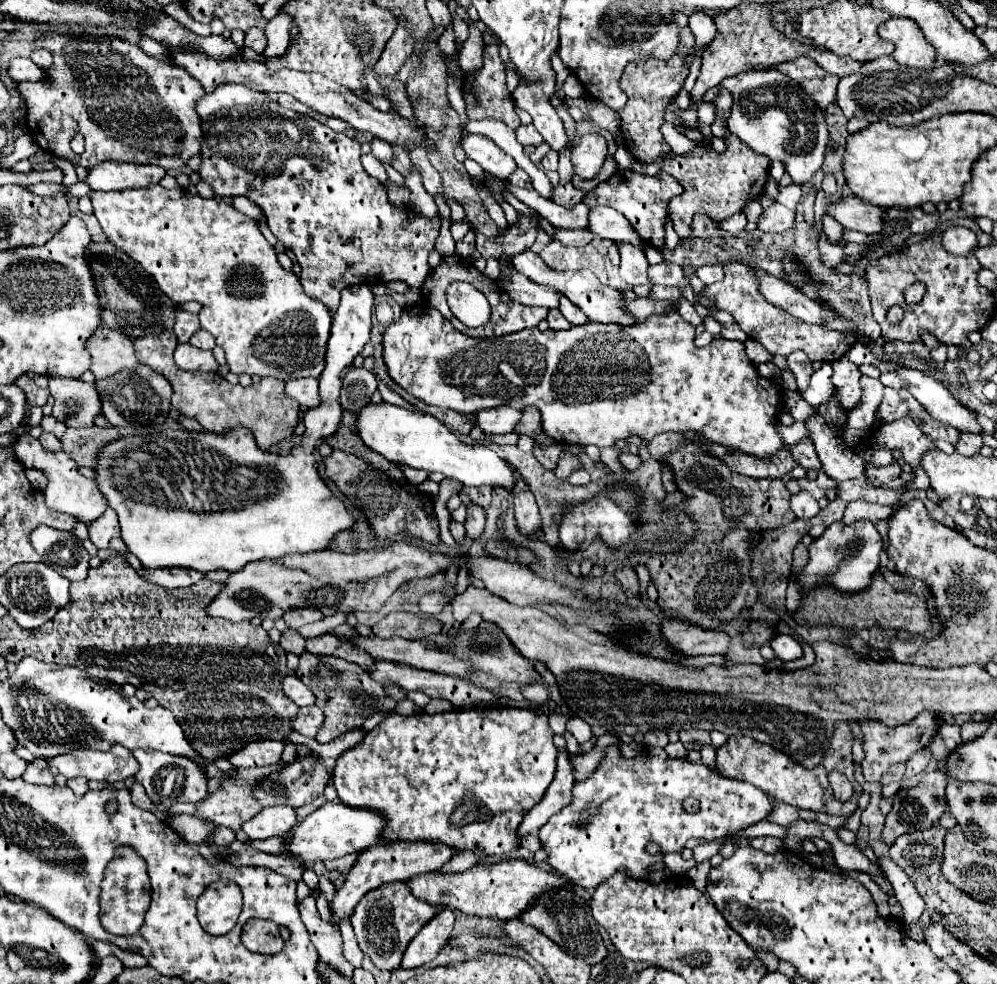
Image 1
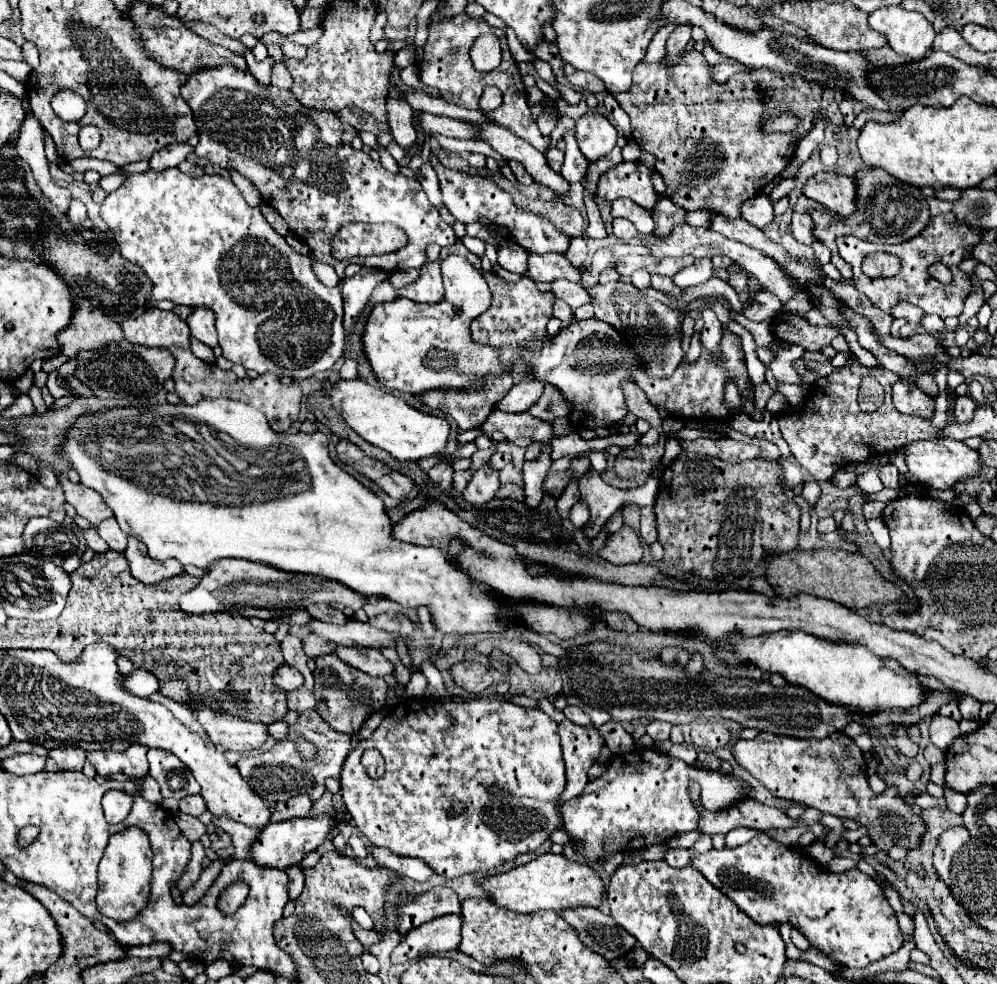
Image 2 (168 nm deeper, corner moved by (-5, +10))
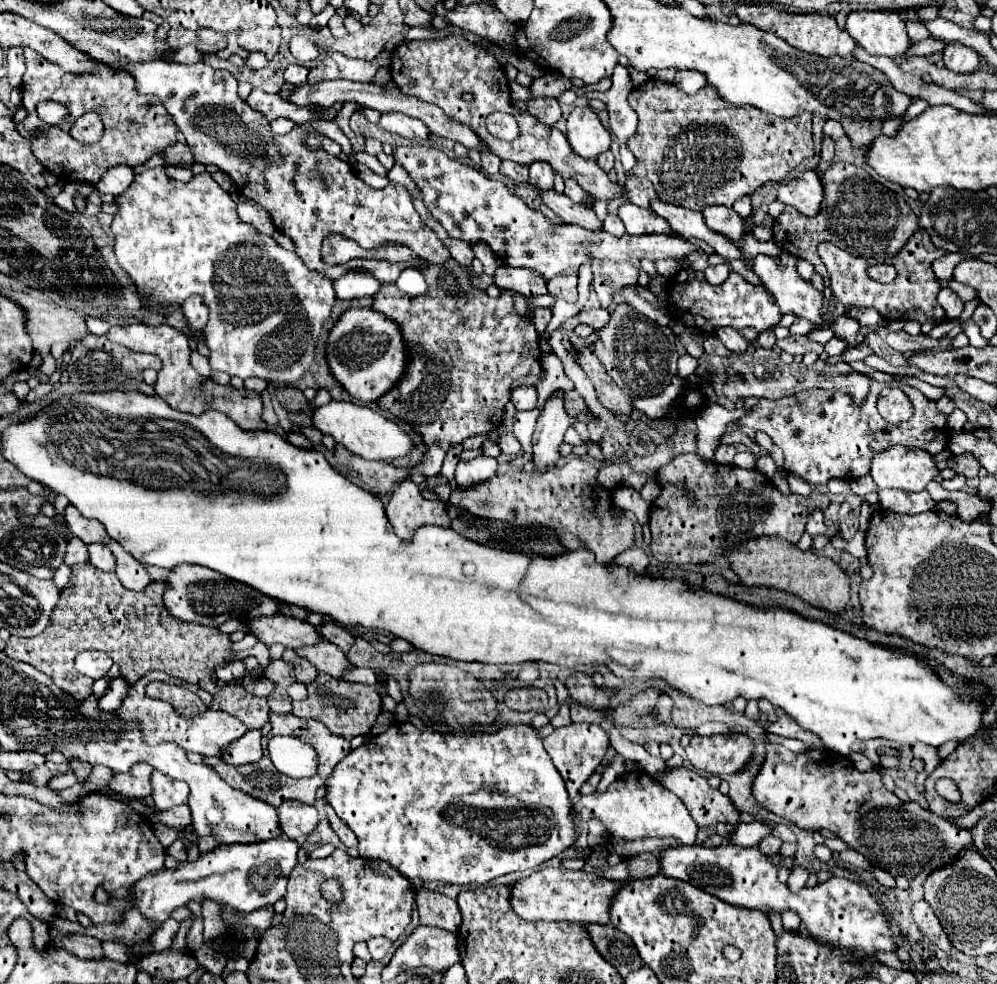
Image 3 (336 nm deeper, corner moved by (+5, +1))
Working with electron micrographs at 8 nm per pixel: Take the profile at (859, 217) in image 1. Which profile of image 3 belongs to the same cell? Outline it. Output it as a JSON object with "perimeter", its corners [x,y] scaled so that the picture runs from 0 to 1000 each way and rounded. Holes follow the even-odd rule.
{"perimeter":[[[808,174],[780,192],[780,204],[798,210],[808,221],[818,221],[826,204],[824,182],[818,174]]]}

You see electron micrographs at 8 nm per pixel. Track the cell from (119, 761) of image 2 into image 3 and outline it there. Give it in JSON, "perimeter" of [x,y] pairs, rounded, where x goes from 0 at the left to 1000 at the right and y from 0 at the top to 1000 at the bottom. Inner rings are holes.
{"perimeter":[[[136,775],[128,786],[116,786],[108,800],[118,806],[126,806],[128,810],[144,812],[150,808],[150,786],[150,777]]]}

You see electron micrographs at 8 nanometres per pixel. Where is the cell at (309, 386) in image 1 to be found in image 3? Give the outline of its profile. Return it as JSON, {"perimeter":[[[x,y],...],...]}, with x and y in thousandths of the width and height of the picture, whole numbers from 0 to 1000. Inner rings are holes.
{"perimeter":[[[333,408],[329,412],[323,412],[315,418],[313,430],[323,440],[329,440],[337,446],[337,450],[343,450],[347,456],[351,456],[355,462],[361,462],[365,466],[373,468],[393,468],[405,462],[411,462],[417,452],[409,438],[405,438],[399,430],[387,426],[385,422],[377,420],[371,414],[357,412],[351,408]]]}

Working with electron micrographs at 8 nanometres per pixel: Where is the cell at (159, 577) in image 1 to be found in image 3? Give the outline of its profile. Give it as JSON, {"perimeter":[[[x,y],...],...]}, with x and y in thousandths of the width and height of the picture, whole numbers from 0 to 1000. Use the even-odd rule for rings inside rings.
{"perimeter":[[[118,552],[110,554],[116,564],[116,584],[122,595],[130,601],[142,601],[150,592],[150,584],[142,572],[138,572],[130,562],[126,562]]]}

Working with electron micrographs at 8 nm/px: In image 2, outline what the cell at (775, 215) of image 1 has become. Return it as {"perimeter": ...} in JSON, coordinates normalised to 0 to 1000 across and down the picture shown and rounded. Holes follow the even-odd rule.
{"perimeter":[[[758,197],[754,203],[748,203],[742,209],[742,220],[746,224],[750,224],[754,230],[766,232],[776,222],[776,213],[774,213],[772,201],[768,197]]]}

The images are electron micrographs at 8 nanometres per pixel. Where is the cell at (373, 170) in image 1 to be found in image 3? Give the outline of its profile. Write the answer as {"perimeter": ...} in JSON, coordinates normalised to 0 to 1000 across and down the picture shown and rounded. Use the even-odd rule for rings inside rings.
{"perimeter":[[[363,167],[357,169],[357,176],[361,182],[375,192],[385,191],[390,186],[388,180],[375,176],[372,172]]]}

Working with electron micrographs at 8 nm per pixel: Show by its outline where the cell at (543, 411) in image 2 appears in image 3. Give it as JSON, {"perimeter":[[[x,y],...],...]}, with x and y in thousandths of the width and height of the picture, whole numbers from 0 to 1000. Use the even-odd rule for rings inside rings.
{"perimeter":[[[564,397],[562,399],[564,403],[566,403],[566,416],[568,416],[568,420],[572,422],[572,424],[580,424],[586,416],[588,416],[588,410],[586,410],[586,405],[582,403],[582,399],[580,397]]]}

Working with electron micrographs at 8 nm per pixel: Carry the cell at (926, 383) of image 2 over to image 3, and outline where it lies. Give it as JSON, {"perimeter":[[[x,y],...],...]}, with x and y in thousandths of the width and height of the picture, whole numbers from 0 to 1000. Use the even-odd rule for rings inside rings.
{"perimeter":[[[876,387],[867,416],[857,416],[853,403],[847,399],[826,395],[812,395],[778,408],[762,405],[754,414],[754,420],[744,426],[744,432],[756,438],[766,438],[776,452],[786,458],[786,477],[818,495],[826,495],[835,485],[859,487],[869,483],[875,464],[897,452],[921,454],[935,462],[947,458],[951,448],[949,422],[939,416],[939,410],[907,389],[905,395],[917,410],[917,422],[911,430],[889,432],[879,416],[879,403],[885,393],[885,389]]]}

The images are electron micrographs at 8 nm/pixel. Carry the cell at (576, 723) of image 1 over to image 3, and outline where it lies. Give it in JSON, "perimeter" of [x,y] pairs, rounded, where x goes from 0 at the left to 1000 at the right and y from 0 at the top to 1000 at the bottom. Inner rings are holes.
{"perimeter":[[[564,716],[564,718],[562,718],[562,723],[560,723],[560,727],[558,727],[558,729],[554,729],[554,731],[552,731],[552,735],[554,735],[556,739],[568,739],[568,737],[572,737],[574,733],[572,733],[570,716]]]}

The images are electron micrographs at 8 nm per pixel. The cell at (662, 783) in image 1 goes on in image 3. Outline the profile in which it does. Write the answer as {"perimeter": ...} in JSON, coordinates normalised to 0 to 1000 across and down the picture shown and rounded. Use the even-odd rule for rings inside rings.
{"perimeter":[[[642,782],[630,784],[620,790],[606,806],[596,804],[592,808],[584,808],[574,822],[574,828],[580,836],[600,832],[616,853],[630,855],[652,851],[652,838],[660,838],[660,851],[678,851],[686,859],[696,859],[701,842],[690,822],[686,820],[684,812],[666,802],[650,786],[642,786]]]}

